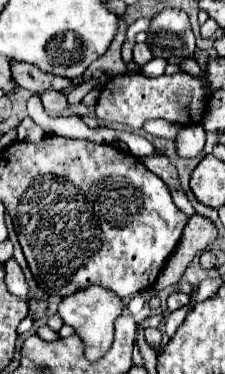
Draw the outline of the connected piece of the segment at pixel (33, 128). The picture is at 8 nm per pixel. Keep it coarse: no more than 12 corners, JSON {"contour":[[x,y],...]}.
{"contour":[[29,117],[19,123],[21,141],[41,141],[45,131]]}

